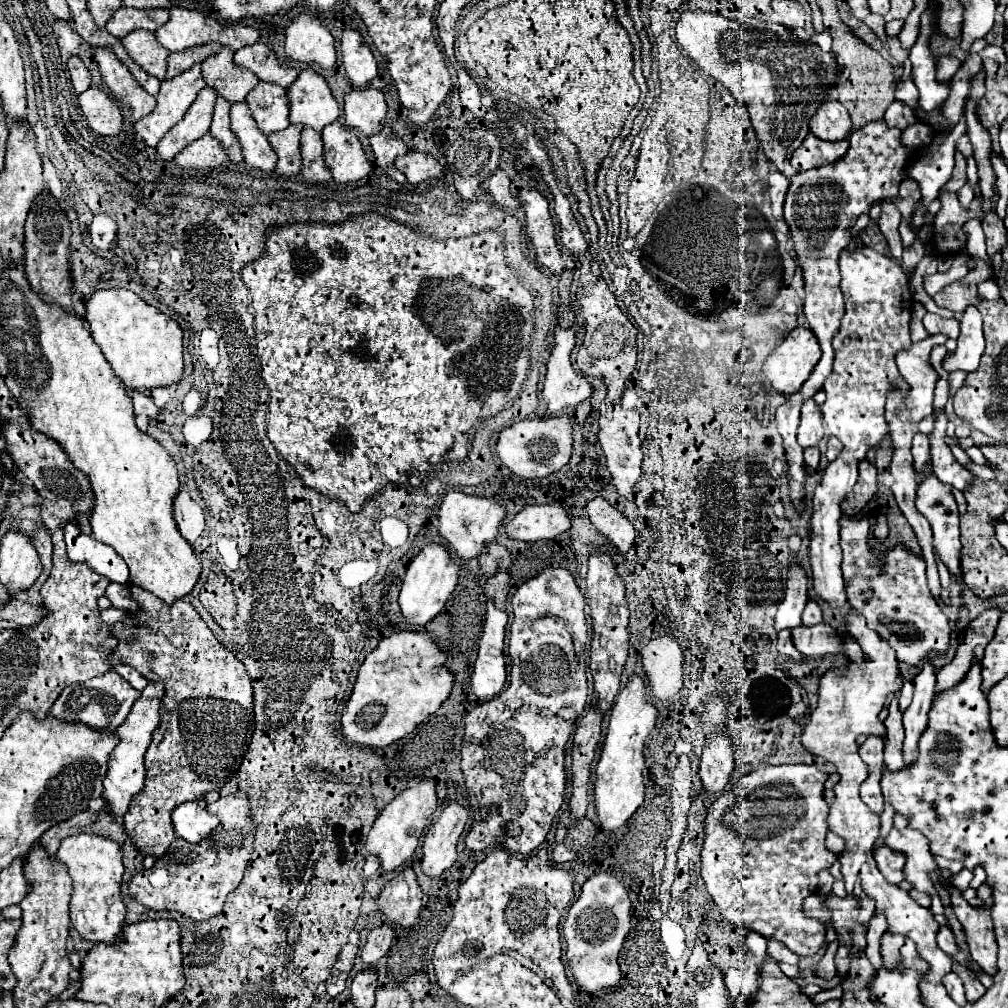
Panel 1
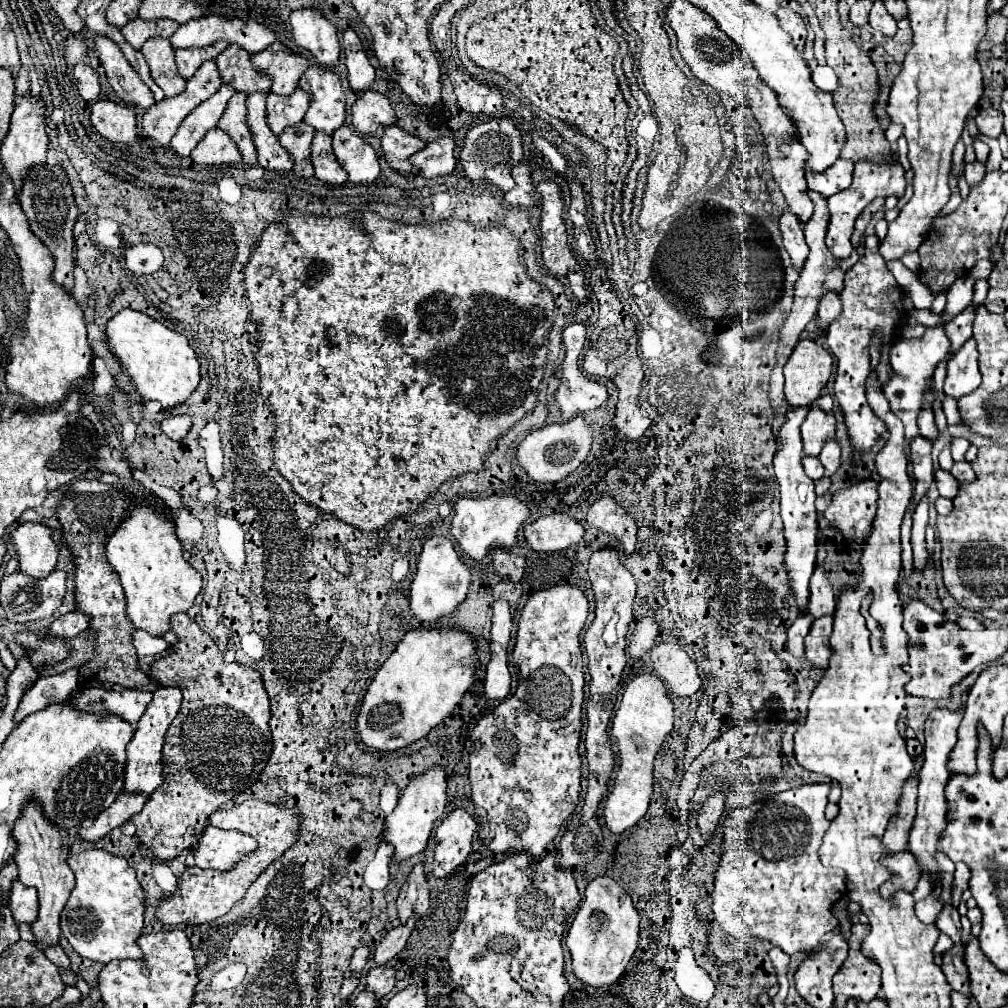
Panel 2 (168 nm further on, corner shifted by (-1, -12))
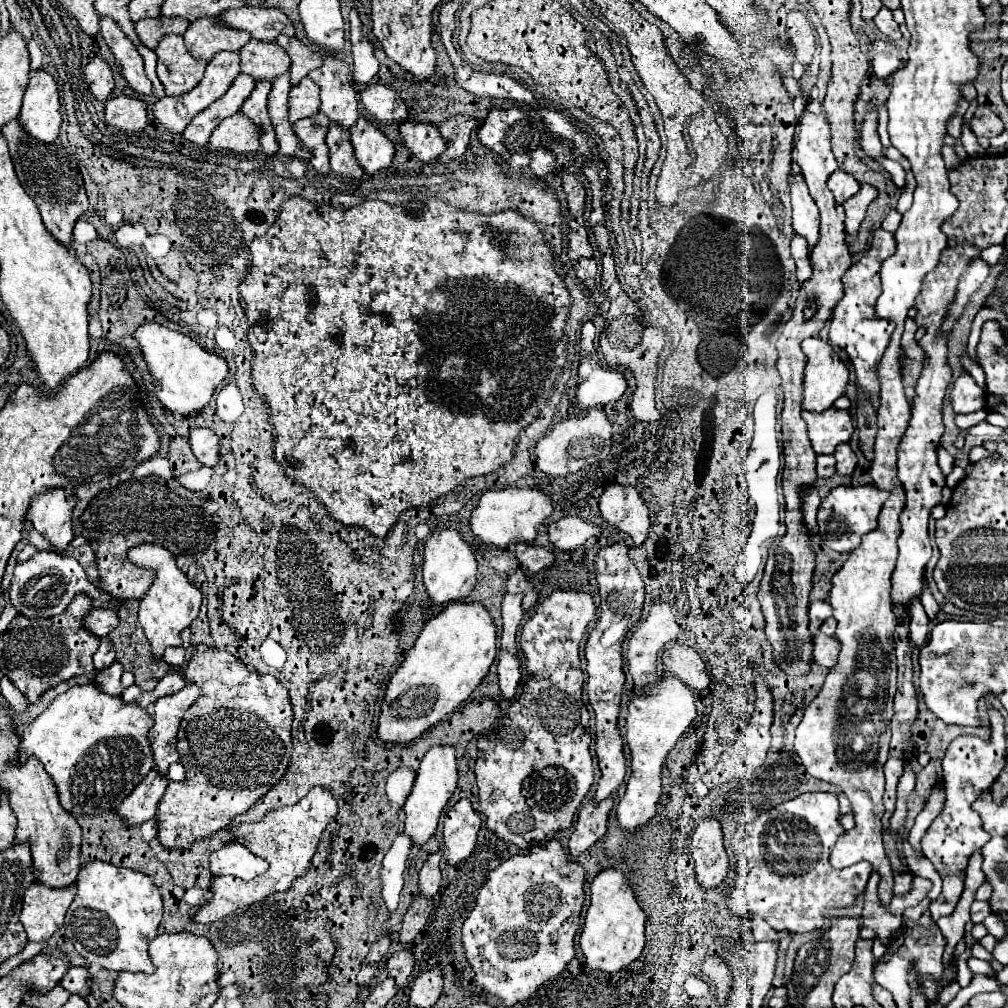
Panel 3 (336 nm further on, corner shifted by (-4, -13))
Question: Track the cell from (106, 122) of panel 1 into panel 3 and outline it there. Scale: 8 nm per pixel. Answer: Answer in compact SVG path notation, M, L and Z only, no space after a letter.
M134 96L108 98L104 106L104 120L114 130L140 132L148 126L148 104Z

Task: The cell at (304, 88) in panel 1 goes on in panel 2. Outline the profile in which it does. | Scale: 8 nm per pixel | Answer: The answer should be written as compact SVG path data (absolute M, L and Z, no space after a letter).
M311 65L303 73L299 87L311 97L311 105L303 117L307 125L331 135L345 123L345 93L335 71L323 65Z

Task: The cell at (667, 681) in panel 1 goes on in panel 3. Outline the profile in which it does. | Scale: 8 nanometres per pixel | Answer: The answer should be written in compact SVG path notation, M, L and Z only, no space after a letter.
M672 646L664 650L662 662L666 670L670 670L676 678L680 678L690 690L704 690L710 684L710 676L706 682L706 666L702 658L690 646Z

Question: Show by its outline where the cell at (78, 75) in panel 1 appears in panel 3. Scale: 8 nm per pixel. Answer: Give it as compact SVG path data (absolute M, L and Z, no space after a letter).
M102 56L92 58L84 74L86 74L86 84L90 86L90 92L94 94L94 98L98 100L110 98L110 84L114 84L114 78L112 78L110 66Z

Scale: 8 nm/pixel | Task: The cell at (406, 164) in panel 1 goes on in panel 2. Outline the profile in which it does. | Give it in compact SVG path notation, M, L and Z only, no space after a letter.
M441 137L439 141L427 143L425 149L421 149L415 155L411 155L411 163L427 179L449 175L455 169L453 147L455 147L455 143L453 143L451 137Z

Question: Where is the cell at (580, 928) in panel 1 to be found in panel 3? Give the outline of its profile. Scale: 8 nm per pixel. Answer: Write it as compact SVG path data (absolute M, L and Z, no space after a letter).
M616 868L602 870L590 884L590 908L586 912L584 932L580 936L580 948L586 956L588 968L614 974L636 960L646 944L644 924L646 914L636 902L632 888L626 884L624 872Z

